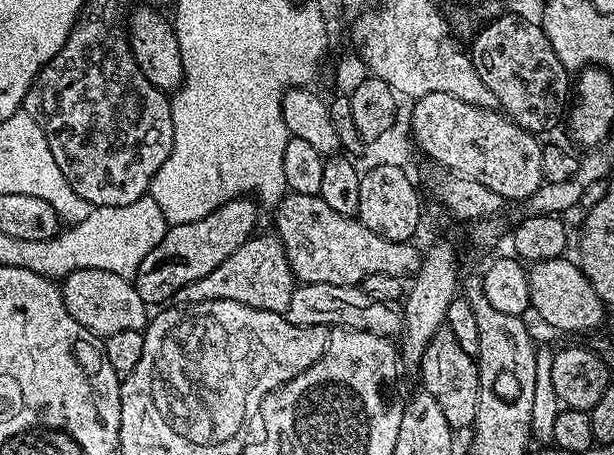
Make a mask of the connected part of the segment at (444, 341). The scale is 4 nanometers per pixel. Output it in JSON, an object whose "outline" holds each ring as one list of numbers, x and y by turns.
{"outline":[[446,326,434,334,434,338,426,346,426,354,422,354,422,362,418,375,424,379,423,391,429,392,442,406,442,414,446,414,446,422,450,422,453,430,471,429,476,422,478,410,478,386,480,385,480,365,458,342,454,342,454,333]]}

